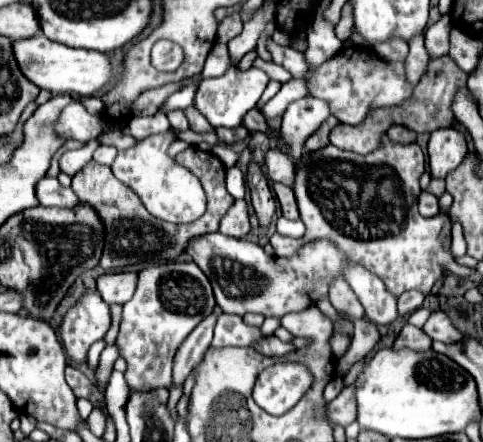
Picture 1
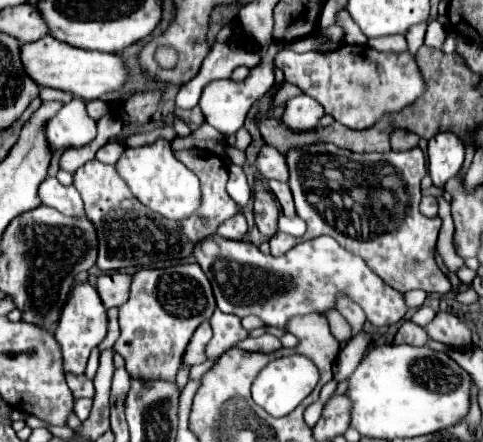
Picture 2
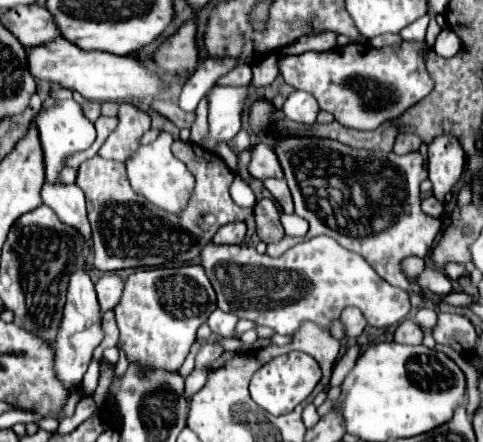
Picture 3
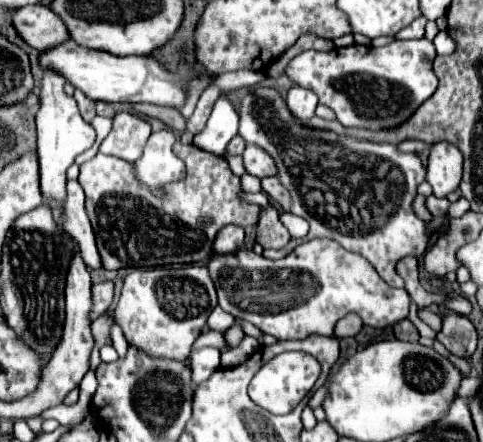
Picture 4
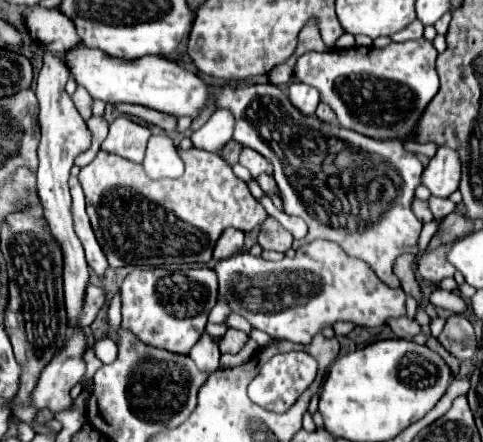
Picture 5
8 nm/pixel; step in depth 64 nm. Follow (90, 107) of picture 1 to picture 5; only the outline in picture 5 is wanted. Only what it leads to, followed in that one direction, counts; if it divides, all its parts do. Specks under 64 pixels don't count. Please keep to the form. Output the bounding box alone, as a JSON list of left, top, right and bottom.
[72,86,92,120]

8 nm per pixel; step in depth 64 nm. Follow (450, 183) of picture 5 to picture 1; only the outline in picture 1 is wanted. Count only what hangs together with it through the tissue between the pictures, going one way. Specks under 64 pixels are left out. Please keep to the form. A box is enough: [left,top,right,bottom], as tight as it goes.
[428,128,466,180]

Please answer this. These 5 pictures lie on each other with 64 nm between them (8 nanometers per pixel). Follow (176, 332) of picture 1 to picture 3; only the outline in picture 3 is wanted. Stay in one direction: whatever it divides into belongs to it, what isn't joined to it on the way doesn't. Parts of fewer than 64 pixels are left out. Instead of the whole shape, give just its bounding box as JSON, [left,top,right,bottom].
[114,264,216,368]

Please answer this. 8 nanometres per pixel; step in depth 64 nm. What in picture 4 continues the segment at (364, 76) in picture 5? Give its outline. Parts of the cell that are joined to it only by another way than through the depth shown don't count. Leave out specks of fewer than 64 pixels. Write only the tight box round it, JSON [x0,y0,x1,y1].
[286,40,438,130]

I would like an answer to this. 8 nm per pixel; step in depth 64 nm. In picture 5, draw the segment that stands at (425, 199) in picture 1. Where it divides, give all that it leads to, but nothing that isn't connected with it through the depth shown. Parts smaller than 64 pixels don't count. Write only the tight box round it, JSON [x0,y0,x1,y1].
[428,196,456,220]

